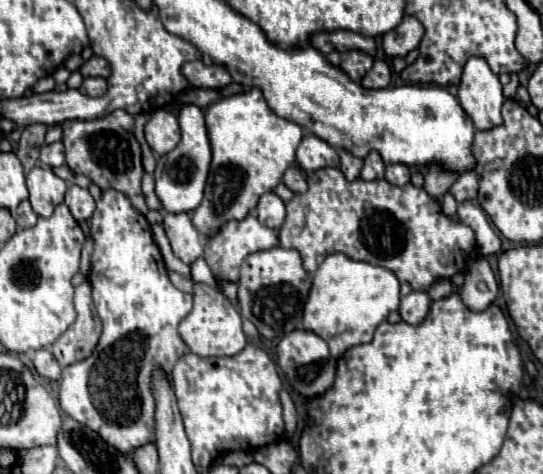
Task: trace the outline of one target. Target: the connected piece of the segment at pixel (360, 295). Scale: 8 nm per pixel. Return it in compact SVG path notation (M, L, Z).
M335 253L313 275L313 287L303 309L303 325L325 339L331 355L337 359L353 345L369 343L375 327L399 309L399 297L399 281L391 271Z

